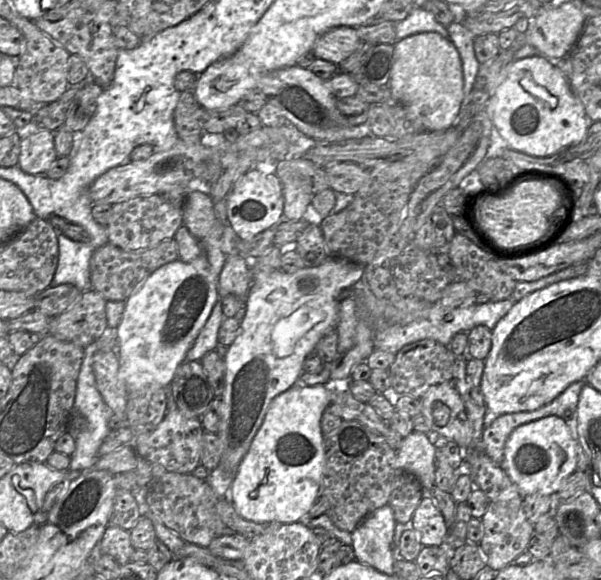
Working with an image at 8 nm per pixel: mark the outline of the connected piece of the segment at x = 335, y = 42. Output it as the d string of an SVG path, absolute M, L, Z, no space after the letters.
M338 26L320 35L313 45L312 52L316 58L339 65L353 54L362 43L356 27Z

